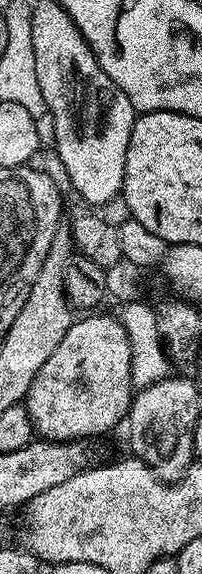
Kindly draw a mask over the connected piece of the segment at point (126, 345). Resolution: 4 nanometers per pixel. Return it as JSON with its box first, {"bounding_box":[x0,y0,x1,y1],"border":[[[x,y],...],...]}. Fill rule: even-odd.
{"bounding_box":[25,311,131,441],"border":[[[103,311],[80,317],[83,317],[80,321],[79,318],[72,320],[57,351],[53,351],[53,355],[45,359],[45,367],[37,371],[37,379],[33,379],[25,398],[36,434],[45,441],[82,441],[99,437],[118,425],[120,428],[131,410],[131,344],[125,327],[118,316],[106,317]]]}

